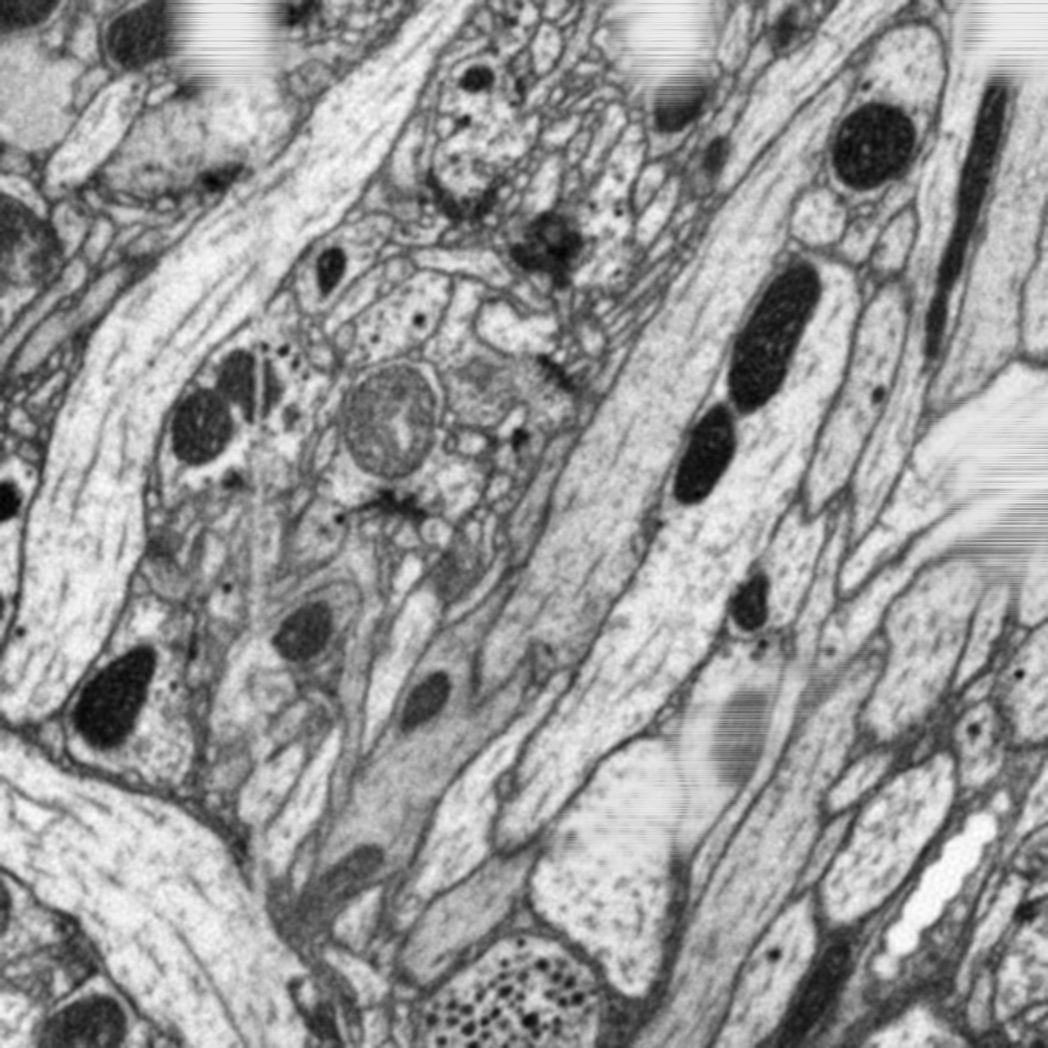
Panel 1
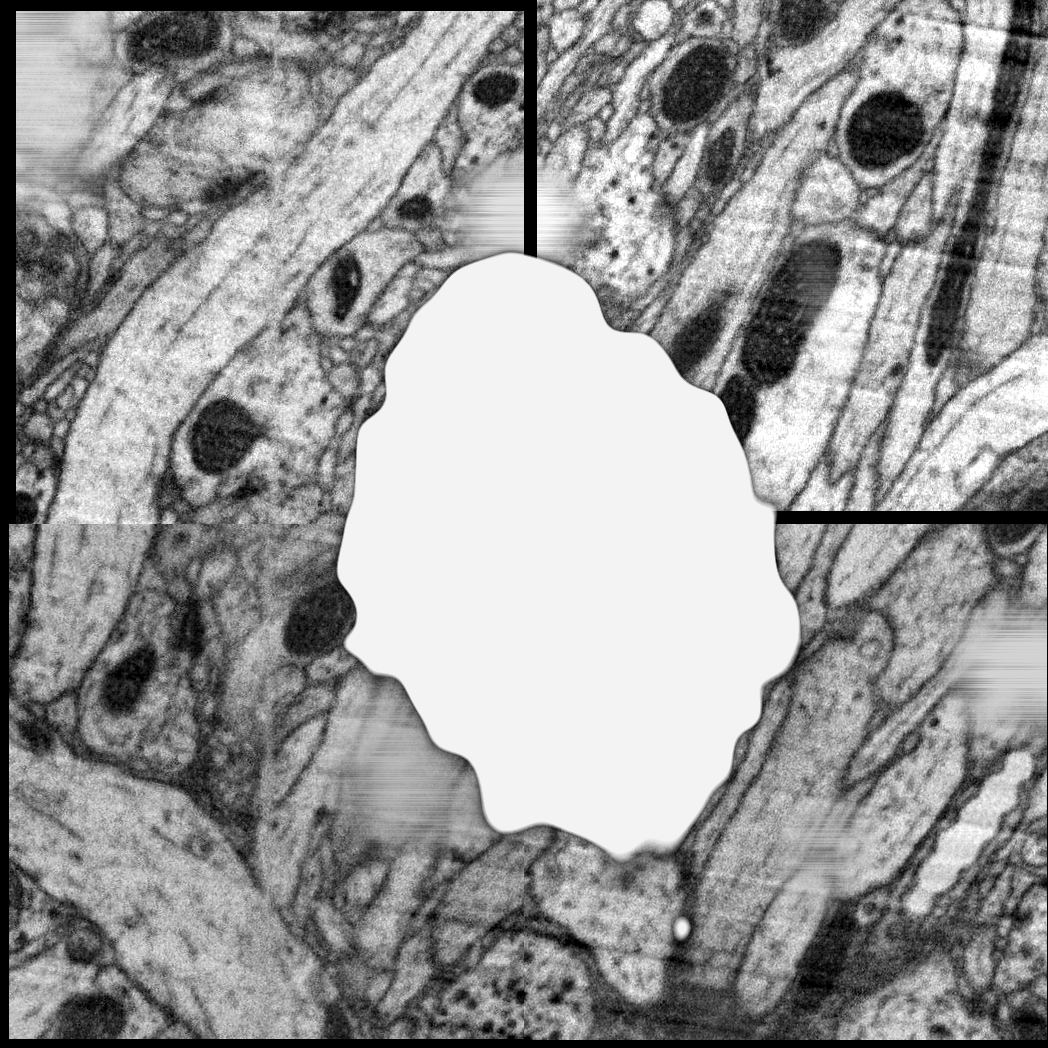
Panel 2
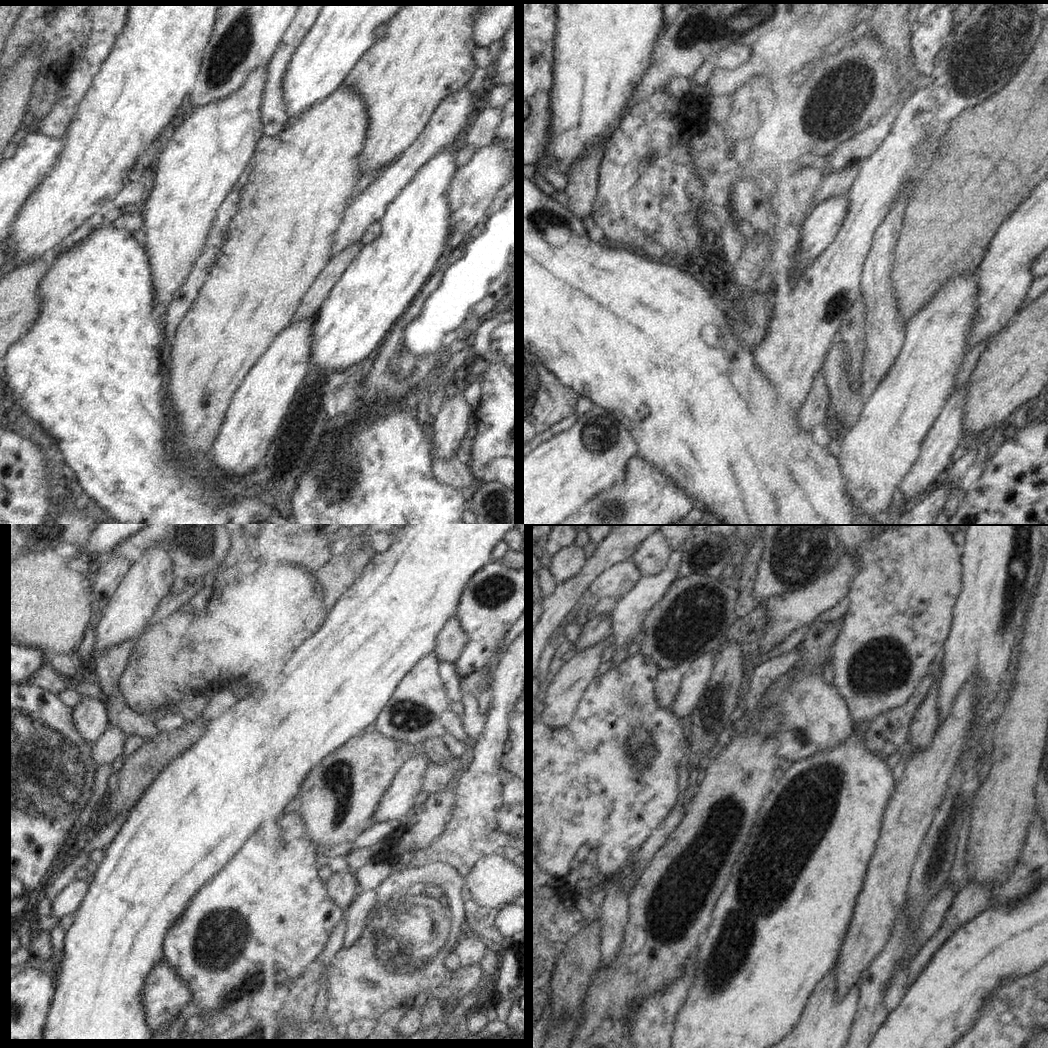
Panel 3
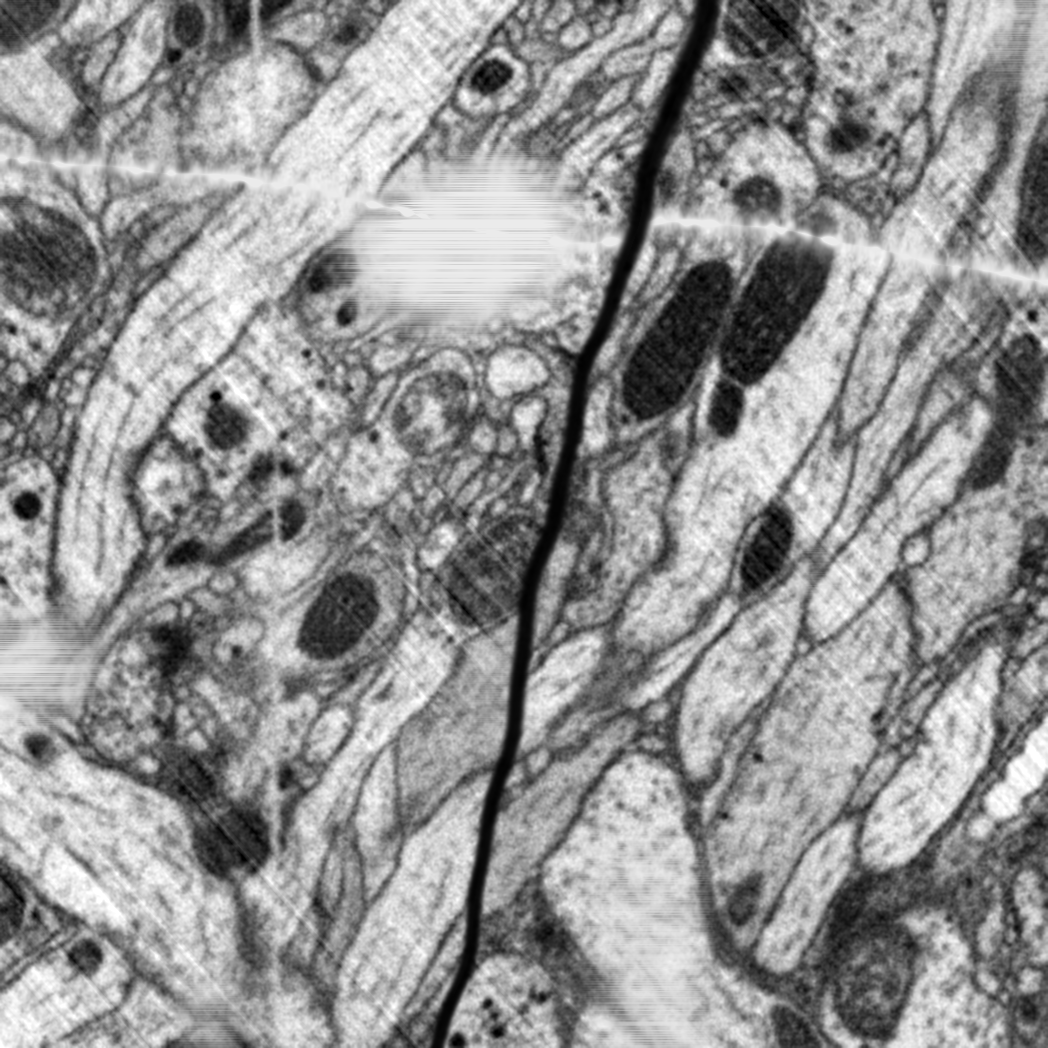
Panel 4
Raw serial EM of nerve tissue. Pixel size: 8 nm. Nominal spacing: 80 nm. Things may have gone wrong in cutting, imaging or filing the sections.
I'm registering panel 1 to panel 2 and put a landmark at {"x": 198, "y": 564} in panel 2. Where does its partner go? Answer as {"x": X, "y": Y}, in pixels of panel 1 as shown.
{"x": 190, "y": 573}

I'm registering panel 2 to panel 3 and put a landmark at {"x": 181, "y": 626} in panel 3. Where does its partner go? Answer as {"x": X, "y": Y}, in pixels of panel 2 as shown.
{"x": 186, "y": 123}

